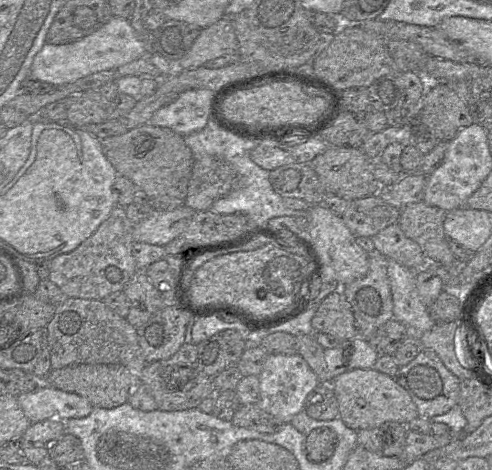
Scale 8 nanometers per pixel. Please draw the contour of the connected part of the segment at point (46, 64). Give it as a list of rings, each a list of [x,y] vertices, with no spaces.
[[[112,17],[96,31],[75,42],[46,43],[33,59],[30,77],[55,86],[63,86],[97,72],[116,70],[147,55],[146,39],[137,33],[130,19]]]

